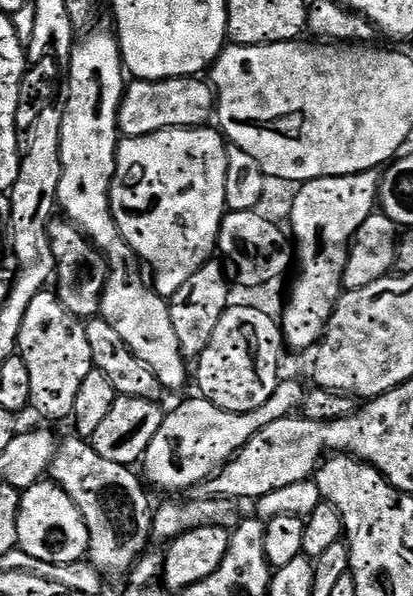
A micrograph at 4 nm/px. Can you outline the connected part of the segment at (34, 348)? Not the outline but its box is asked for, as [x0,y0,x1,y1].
[17,292,95,421]

